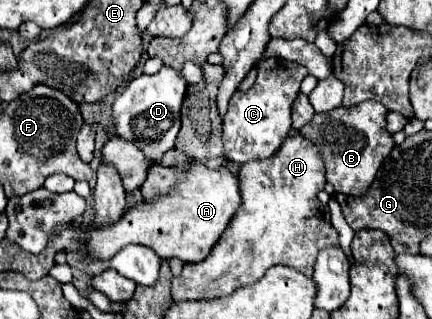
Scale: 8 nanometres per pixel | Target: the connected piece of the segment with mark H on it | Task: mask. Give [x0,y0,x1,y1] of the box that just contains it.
[172,134,340,302]

